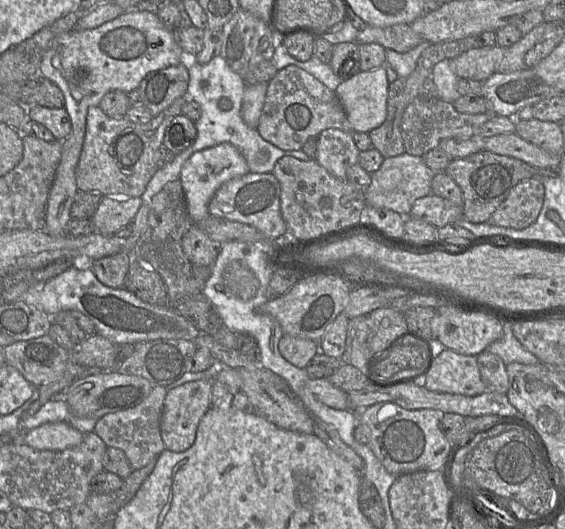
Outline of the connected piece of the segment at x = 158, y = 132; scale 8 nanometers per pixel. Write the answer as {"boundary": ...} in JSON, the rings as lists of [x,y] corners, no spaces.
{"boundary":[[[187,96],[176,99],[148,123],[136,124],[106,115],[99,106],[89,106],[84,142],[75,170],[78,190],[102,196],[141,197],[158,169],[158,150],[168,124],[179,114]]]}

